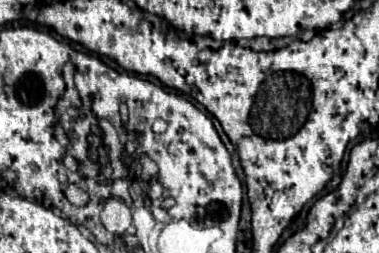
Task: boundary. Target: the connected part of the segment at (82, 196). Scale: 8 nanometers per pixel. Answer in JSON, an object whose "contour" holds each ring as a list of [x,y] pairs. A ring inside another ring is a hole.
{"contour":[[[71,184],[65,189],[65,196],[69,202],[76,206],[84,206],[89,201],[89,196],[87,193],[82,191],[76,185]]]}

